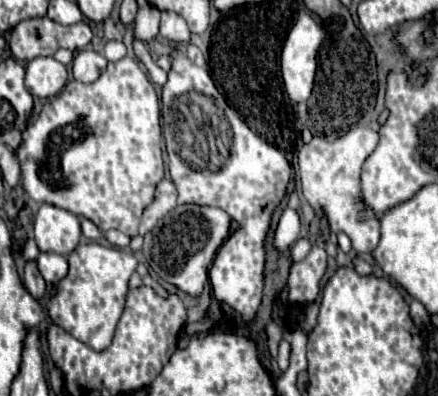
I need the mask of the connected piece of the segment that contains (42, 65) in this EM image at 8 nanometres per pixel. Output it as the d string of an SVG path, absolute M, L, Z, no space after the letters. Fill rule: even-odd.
M34 58L26 66L26 88L32 96L56 96L68 80L66 66L54 58Z

